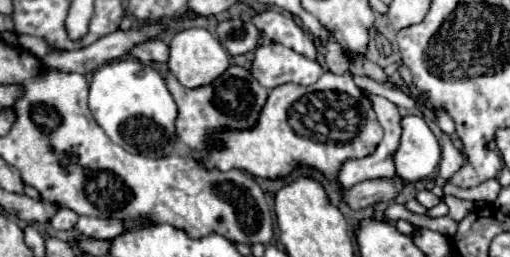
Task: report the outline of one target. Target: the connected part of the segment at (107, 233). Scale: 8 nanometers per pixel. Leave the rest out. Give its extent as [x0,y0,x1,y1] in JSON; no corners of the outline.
[75,216,125,240]

